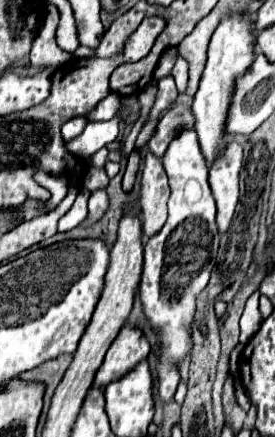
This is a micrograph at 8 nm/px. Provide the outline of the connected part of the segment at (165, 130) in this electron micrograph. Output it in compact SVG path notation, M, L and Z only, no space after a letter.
M172 104L172 106L164 112L164 116L160 118L160 122L158 122L158 126L156 126L156 132L154 132L154 136L150 138L150 142L148 142L148 150L150 150L154 156L162 158L164 152L166 152L166 148L168 148L168 144L170 144L176 136L180 136L180 132L192 130L192 128L194 128L192 110L190 110L188 106L184 106L184 104Z

